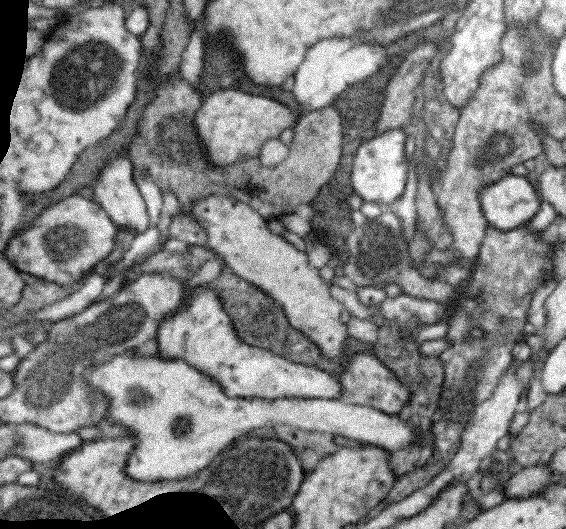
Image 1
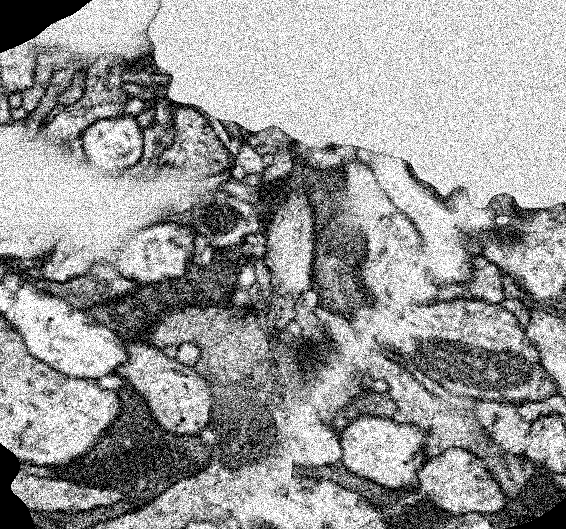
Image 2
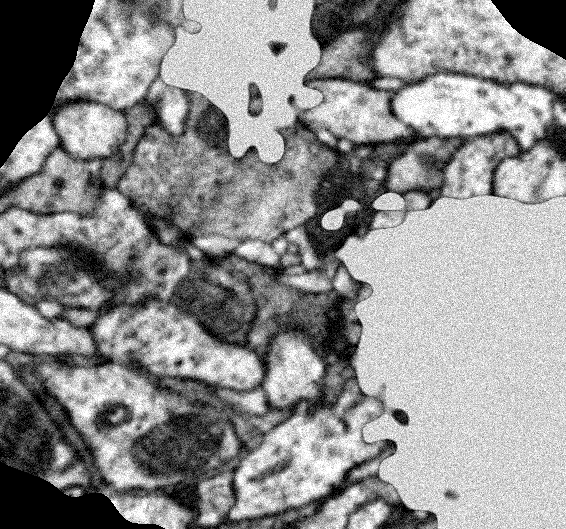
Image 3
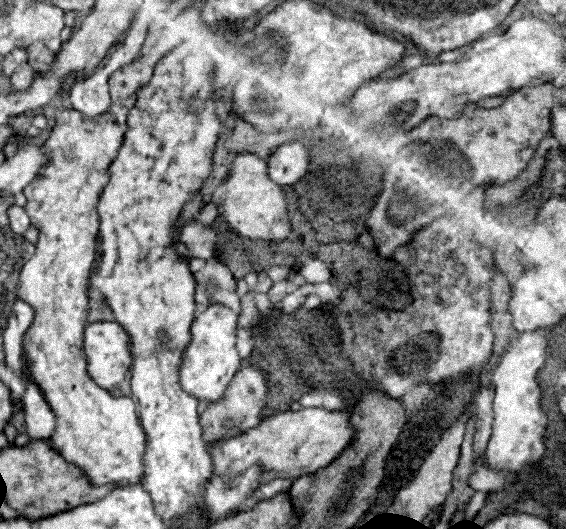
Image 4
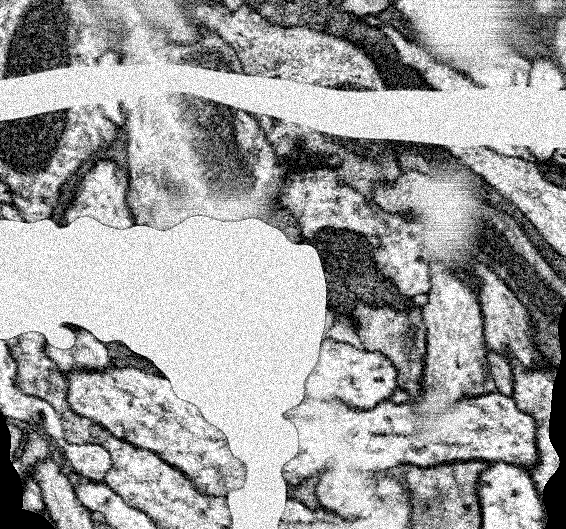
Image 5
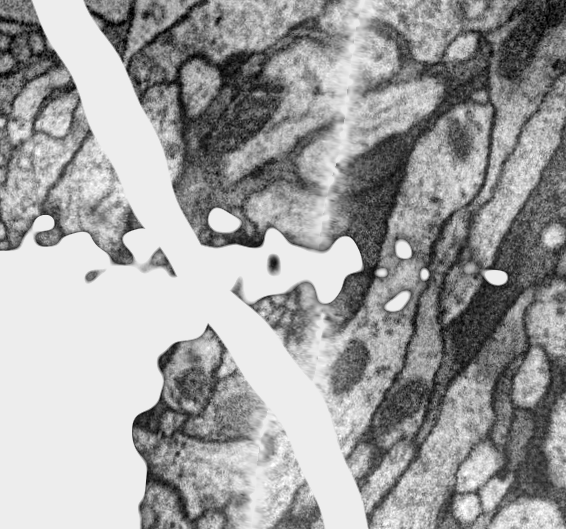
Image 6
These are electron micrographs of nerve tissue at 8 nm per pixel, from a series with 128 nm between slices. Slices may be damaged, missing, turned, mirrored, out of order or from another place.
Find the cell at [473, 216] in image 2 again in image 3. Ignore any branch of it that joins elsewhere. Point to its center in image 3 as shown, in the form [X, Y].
[255, 400]

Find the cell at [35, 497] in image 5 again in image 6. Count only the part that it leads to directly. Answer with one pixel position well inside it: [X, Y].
[20, 49]

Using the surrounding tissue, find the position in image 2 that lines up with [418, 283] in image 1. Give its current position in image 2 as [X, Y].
[221, 161]

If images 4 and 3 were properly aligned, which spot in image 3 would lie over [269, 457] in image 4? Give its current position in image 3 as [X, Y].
[398, 115]

